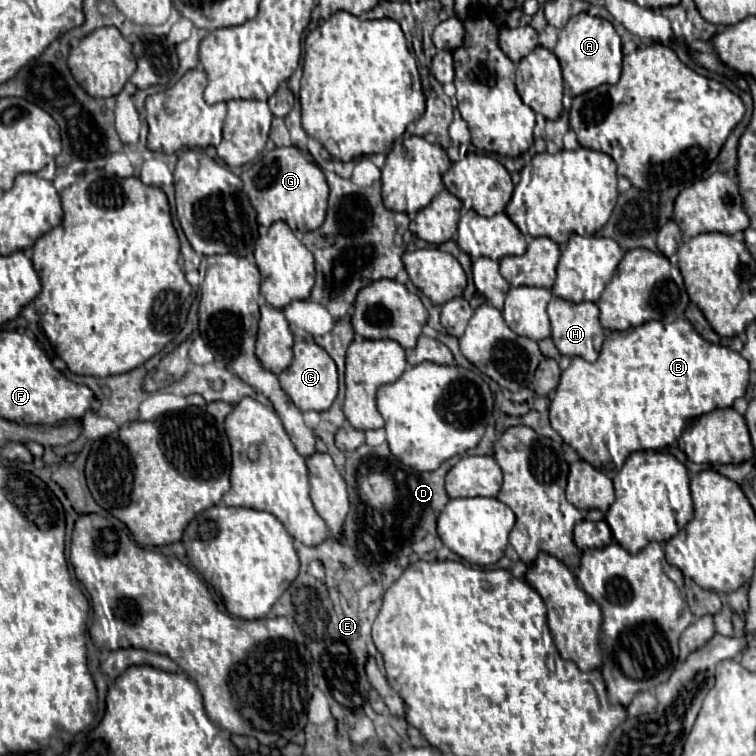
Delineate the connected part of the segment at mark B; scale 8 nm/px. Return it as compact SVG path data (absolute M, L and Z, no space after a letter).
M685 318L671 324L653 320L625 332L611 332L595 362L587 362L579 356L571 358L571 364L561 372L559 386L551 398L549 418L551 428L559 432L565 444L569 444L593 468L609 472L620 470L631 452L671 446L681 436L685 420L697 418L715 408L729 408L735 398L745 396L747 384L749 364L739 352L703 340Z

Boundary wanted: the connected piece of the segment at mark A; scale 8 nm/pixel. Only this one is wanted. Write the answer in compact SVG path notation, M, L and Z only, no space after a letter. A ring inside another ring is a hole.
M587 12L573 16L565 24L565 28L559 32L553 54L557 56L561 65L564 94L571 97L589 92L601 84L615 84L621 76L623 52L621 52L619 34L615 32L613 24L609 20L591 16Z

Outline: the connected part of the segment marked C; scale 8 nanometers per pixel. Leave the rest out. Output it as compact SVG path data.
M297 340L293 346L293 352L295 352L293 364L279 374L281 388L301 412L327 410L337 396L337 366L333 358L313 340Z

